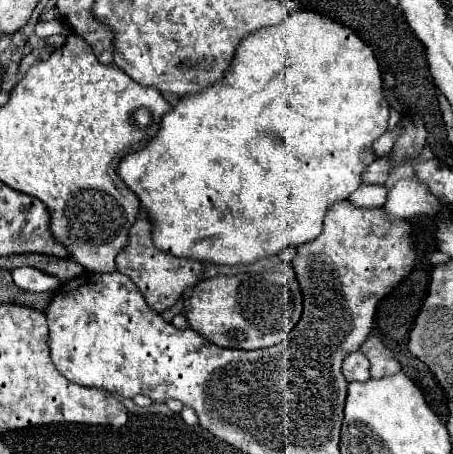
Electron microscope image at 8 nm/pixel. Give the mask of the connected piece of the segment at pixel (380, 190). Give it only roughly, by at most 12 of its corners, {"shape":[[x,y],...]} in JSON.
{"shape":[[363,184],[349,198],[359,206],[381,206],[387,184]]}

